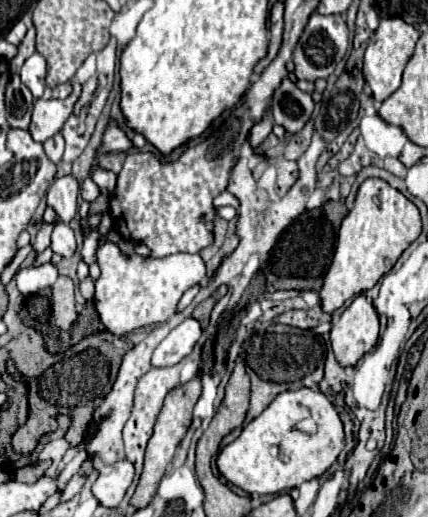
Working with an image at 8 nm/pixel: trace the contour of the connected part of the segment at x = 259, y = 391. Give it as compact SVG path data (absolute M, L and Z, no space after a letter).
M248 368L248 375L251 382L251 396L249 412L247 412L247 422L253 420L253 418L257 418L271 404L271 400L277 394L281 394L283 390L303 386L303 382L299 384L299 382L269 382L269 380L263 380L250 368Z

